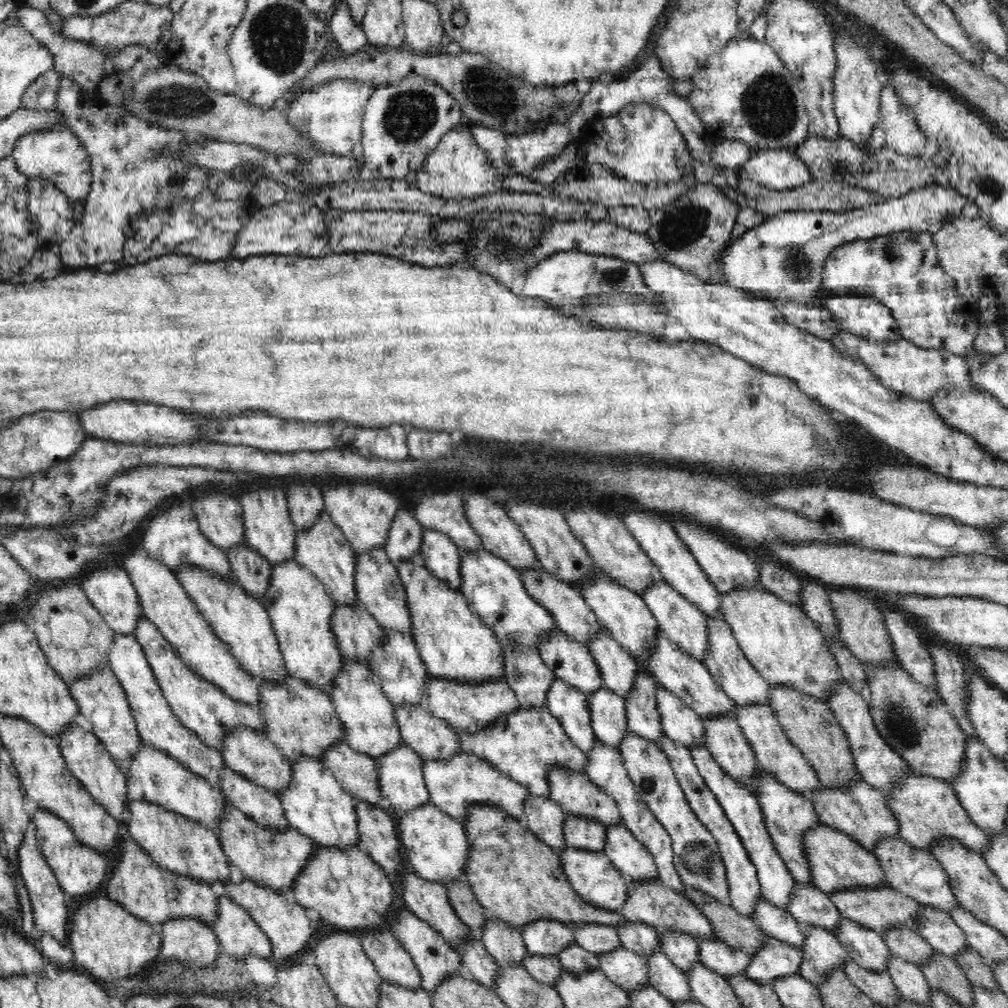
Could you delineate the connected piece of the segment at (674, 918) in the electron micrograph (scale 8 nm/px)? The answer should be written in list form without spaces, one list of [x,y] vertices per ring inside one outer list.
[[[648,879],[647,881],[629,881],[628,882],[628,898],[621,906],[618,912],[627,920],[642,921],[646,925],[650,925],[661,933],[672,929],[672,931],[680,931],[692,937],[708,938],[714,937],[713,928],[708,917],[702,914],[702,911],[682,894],[674,889],[664,886],[664,883],[658,879]]]

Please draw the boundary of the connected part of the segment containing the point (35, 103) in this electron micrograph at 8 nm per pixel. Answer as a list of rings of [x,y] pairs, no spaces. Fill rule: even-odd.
[[[53,68],[27,87],[21,100],[21,108],[26,110],[52,110],[58,98],[61,74]]]

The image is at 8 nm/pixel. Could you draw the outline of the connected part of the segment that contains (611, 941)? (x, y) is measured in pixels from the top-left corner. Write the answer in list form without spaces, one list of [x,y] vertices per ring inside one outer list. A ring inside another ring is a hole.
[[[579,922],[570,927],[575,942],[588,952],[596,953],[596,956],[624,947],[620,942],[616,928],[610,925]]]

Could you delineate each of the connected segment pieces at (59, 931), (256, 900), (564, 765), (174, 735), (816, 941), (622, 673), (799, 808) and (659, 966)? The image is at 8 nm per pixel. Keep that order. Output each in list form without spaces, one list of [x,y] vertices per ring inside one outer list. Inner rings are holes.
[[[32,821],[25,830],[24,840],[22,840],[21,848],[17,854],[17,861],[21,877],[24,879],[29,894],[35,926],[39,928],[34,941],[39,944],[44,932],[48,932],[59,942],[62,941],[67,944],[70,907],[66,905],[65,893],[41,853],[36,839],[36,825]]]
[[[244,877],[240,884],[231,881],[215,881],[211,887],[218,897],[226,895],[250,913],[272,943],[270,961],[274,966],[278,966],[284,959],[309,951],[306,946],[312,940],[314,932],[318,932],[321,921],[310,920],[306,915],[306,909],[301,905],[290,904],[279,891],[260,885],[248,877]]]
[[[520,706],[520,710],[496,720],[496,724],[490,725],[490,728],[476,734],[459,732],[458,737],[462,751],[488,761],[500,773],[524,786],[529,794],[542,798],[551,798],[548,772],[552,768],[586,774],[586,754],[570,741],[558,719],[550,714],[547,707]]]
[[[115,633],[109,650],[109,667],[126,693],[143,745],[162,750],[180,762],[181,766],[188,768],[188,771],[200,775],[212,786],[219,788],[220,774],[224,768],[228,768],[222,753],[204,745],[195,733],[181,724],[164,698],[144,649],[133,634]]]
[[[810,923],[801,928],[805,943],[800,950],[803,959],[799,973],[811,984],[820,986],[828,980],[827,974],[832,969],[842,969],[843,964],[852,958],[832,932]]]
[[[604,627],[586,645],[598,665],[603,686],[626,698],[639,672],[635,658]]]
[[[758,770],[757,778],[759,778],[757,781],[759,792],[756,795],[759,799],[764,822],[778,855],[780,855],[796,881],[813,885],[811,870],[808,866],[808,855],[804,853],[804,836],[806,836],[808,829],[821,822],[819,822],[815,813],[812,801],[780,784],[776,781],[776,778],[773,778],[764,770]]]
[[[660,949],[651,952],[645,959],[648,965],[650,985],[672,1002],[693,998],[687,975],[680,970]]]

